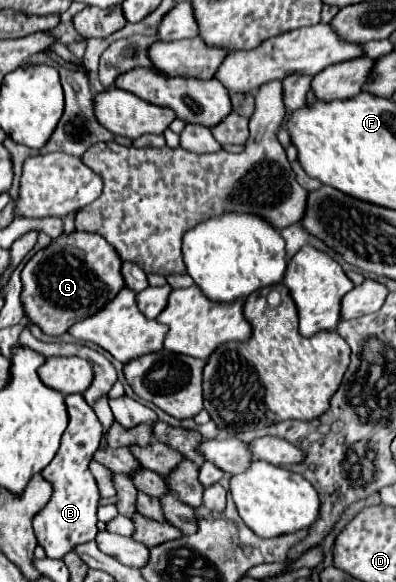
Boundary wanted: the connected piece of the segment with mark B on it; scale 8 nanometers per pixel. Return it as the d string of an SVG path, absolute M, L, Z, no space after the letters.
M82 394L66 396L68 408L68 428L62 434L60 450L54 460L42 470L42 476L52 484L52 498L46 508L34 516L34 532L38 532L38 544L42 544L48 558L64 558L74 550L76 544L86 544L98 534L98 486L88 470L88 464L98 450L98 442L102 438L102 424L94 410L84 402Z

